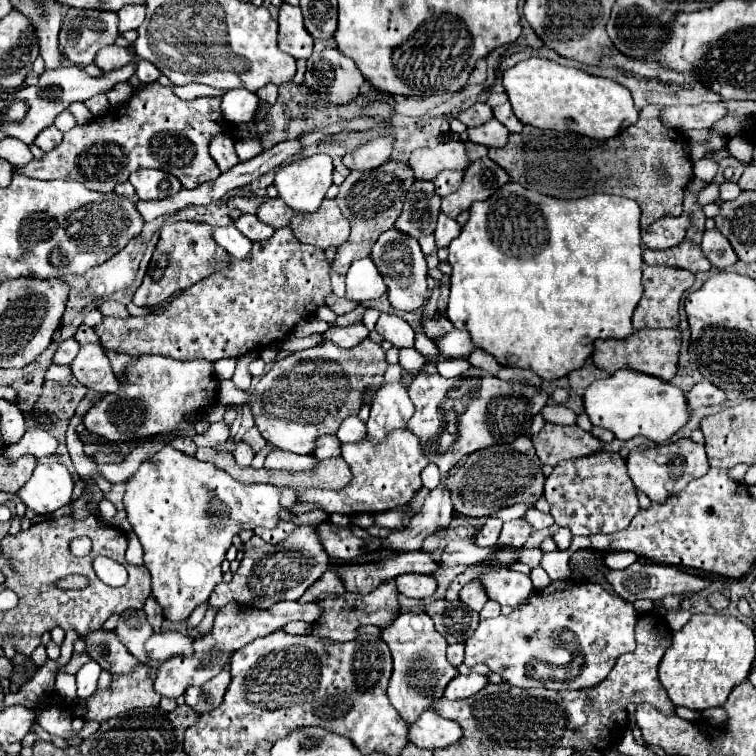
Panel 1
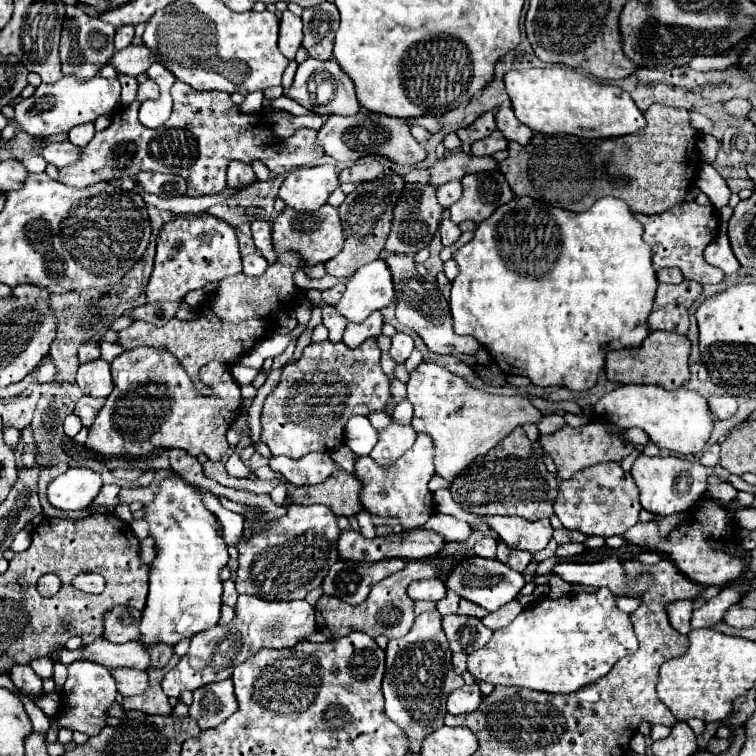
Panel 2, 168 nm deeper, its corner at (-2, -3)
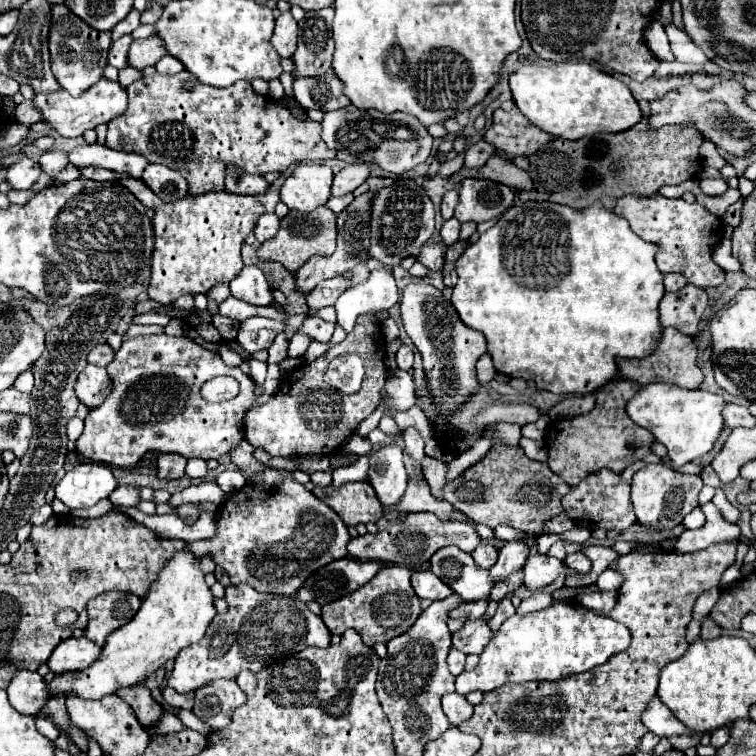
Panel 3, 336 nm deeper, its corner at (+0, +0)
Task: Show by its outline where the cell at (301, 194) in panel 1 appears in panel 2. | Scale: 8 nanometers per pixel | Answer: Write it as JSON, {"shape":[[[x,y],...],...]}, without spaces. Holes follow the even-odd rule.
{"shape":[[[335,165],[301,167],[289,173],[279,189],[279,197],[295,211],[317,211],[339,187],[339,169]]]}

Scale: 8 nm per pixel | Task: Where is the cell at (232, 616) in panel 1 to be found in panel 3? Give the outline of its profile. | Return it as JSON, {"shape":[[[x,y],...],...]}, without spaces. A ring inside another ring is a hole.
{"shape":[[[231,584],[225,588],[225,600],[227,612],[217,614],[211,620],[207,634],[197,644],[183,648],[175,658],[175,668],[167,678],[167,684],[173,690],[185,694],[221,678],[235,680],[241,670],[259,672],[299,650],[309,646],[327,648],[331,642],[331,632],[323,620],[293,596],[263,594],[249,584]]]}

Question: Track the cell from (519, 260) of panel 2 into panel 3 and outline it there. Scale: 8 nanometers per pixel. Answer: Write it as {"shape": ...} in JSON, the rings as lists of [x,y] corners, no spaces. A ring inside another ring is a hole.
{"shape":[[[523,202],[519,206],[511,206],[493,228],[483,232],[479,240],[461,254],[461,258],[457,260],[459,282],[453,288],[451,302],[459,312],[461,320],[469,328],[483,332],[487,340],[487,352],[493,358],[493,366],[497,372],[507,374],[511,378],[533,380],[537,388],[549,390],[553,394],[591,394],[619,374],[617,358],[643,358],[657,348],[655,344],[659,342],[663,332],[659,324],[659,302],[665,294],[663,274],[655,264],[657,250],[659,248],[655,244],[643,242],[643,238],[639,238],[631,230],[625,218],[619,218],[617,214],[605,210],[603,206],[589,206],[589,208],[577,210],[577,208],[571,208],[565,204],[553,204],[553,202]]]}

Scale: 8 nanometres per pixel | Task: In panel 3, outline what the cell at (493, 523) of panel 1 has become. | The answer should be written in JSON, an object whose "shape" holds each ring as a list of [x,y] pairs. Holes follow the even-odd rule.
{"shape":[[[485,542],[479,544],[479,548],[473,554],[475,564],[483,570],[489,570],[495,564],[495,558],[497,558],[497,548],[493,548],[491,544],[485,544]]]}

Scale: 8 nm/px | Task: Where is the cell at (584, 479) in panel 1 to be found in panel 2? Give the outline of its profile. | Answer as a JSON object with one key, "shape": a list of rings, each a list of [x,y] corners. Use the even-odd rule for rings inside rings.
{"shape":[[[597,463],[581,469],[571,479],[559,479],[559,493],[555,499],[555,515],[569,531],[583,535],[623,535],[639,521],[639,489],[629,471],[623,471],[619,463]]]}

